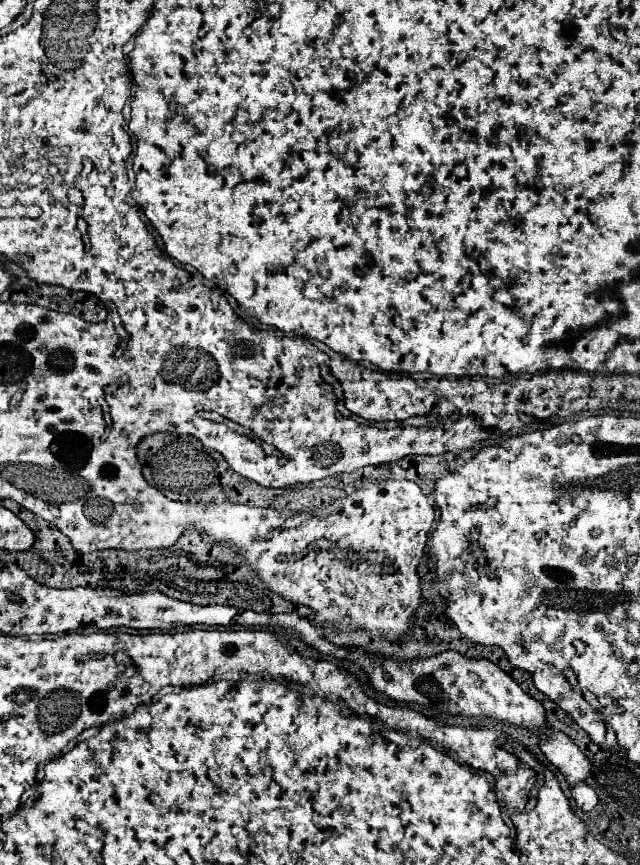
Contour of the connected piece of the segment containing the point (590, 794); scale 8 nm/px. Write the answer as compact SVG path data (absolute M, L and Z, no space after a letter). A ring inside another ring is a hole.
M578 782L576 786L572 786L572 790L574 790L574 800L582 812L590 812L598 804L596 792L586 782Z

